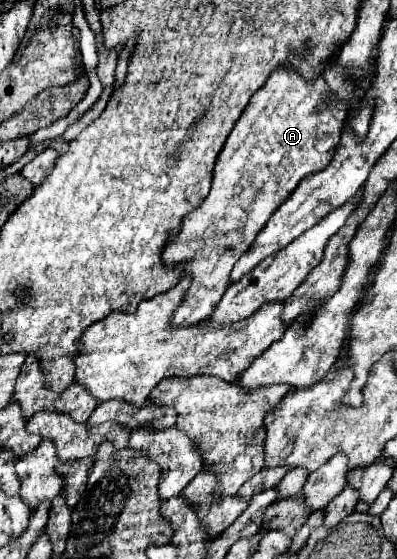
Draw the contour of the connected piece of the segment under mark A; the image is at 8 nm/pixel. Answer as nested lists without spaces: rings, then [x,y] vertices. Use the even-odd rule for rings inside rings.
[[[278,65],[266,85],[252,95],[242,117],[234,125],[224,149],[218,155],[212,171],[212,187],[208,197],[198,205],[198,209],[194,209],[180,221],[178,233],[170,233],[164,243],[162,263],[168,269],[170,265],[180,265],[182,273],[192,279],[192,285],[186,291],[178,311],[174,311],[170,325],[190,327],[206,319],[214,311],[214,305],[218,305],[222,293],[230,285],[230,269],[234,267],[238,257],[246,253],[246,249],[254,243],[254,237],[262,231],[274,209],[278,209],[278,205],[282,205],[282,201],[290,197],[290,193],[306,175],[324,169],[334,157],[334,149],[338,147],[348,109],[344,101],[330,93],[330,87],[322,75],[310,81],[302,77],[302,73],[298,73],[294,67],[286,65]]]

